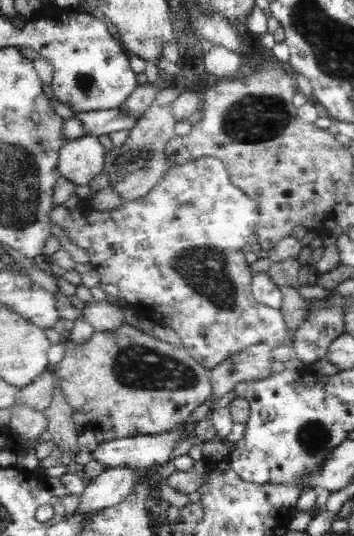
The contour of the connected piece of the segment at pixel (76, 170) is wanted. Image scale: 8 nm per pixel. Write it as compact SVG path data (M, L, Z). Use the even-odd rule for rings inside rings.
M86 135L66 141L59 148L59 175L70 179L72 183L89 184L104 169L106 148L98 137Z

